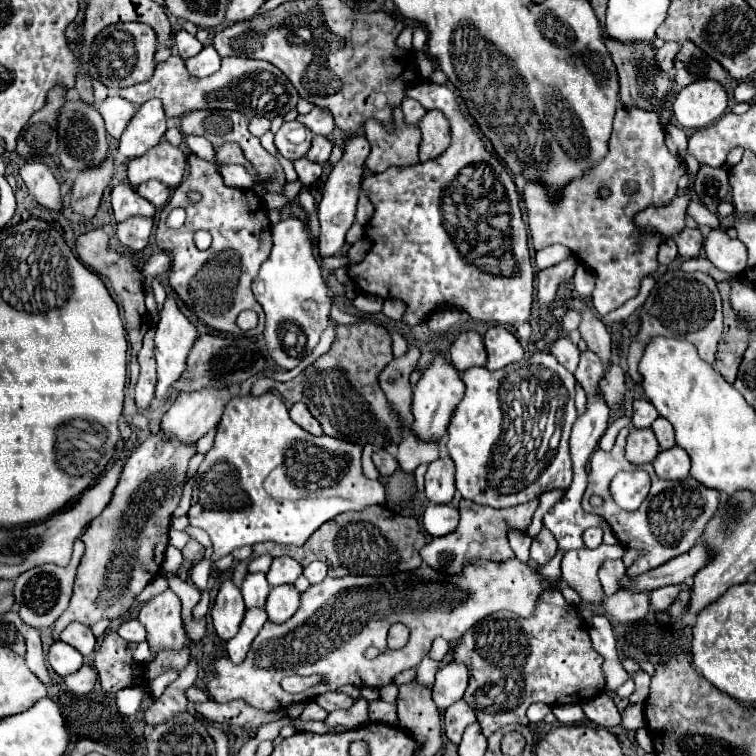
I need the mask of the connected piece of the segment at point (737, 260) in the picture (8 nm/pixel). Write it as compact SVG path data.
M713 228L703 242L707 258L727 274L741 274L747 268L747 248L741 240L729 238L727 232Z

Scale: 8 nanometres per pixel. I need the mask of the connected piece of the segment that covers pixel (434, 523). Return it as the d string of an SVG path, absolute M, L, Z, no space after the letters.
M429 504L425 508L423 526L431 536L445 536L459 526L459 512L451 504Z

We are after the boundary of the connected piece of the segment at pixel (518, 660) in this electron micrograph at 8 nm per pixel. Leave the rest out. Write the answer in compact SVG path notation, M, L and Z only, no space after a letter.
M545 592L533 618L521 618L517 614L501 612L491 614L485 622L479 622L471 630L465 632L461 642L457 642L453 652L455 662L463 662L469 668L469 706L473 706L477 714L477 722L481 724L483 734L489 738L503 726L523 724L527 726L527 708L533 702L545 702L549 706L555 704L581 704L587 698L593 698L605 692L605 674L601 670L603 656L591 648L591 640L585 628L583 618L577 608L567 604L561 592Z

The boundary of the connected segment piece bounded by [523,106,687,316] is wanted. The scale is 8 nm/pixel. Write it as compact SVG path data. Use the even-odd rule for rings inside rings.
M619 106L613 122L613 132L609 140L609 152L603 160L593 164L591 170L585 170L581 178L573 178L561 190L553 192L549 186L529 180L523 190L523 202L527 212L527 226L531 232L533 248L543 250L553 244L567 246L575 256L581 258L585 266L589 266L597 274L597 284L593 290L593 306L605 316L627 300L635 298L639 292L639 282L643 276L653 274L659 266L657 252L663 242L661 234L655 228L641 228L633 222L635 214L649 206L667 206L677 196L677 182L687 174L687 164L673 156L665 144L665 130L655 112L641 108L625 108ZM601 190L609 190L609 196L603 198Z

